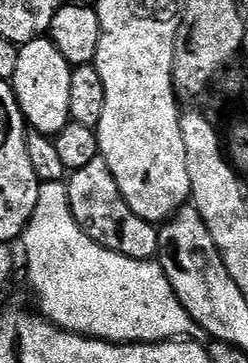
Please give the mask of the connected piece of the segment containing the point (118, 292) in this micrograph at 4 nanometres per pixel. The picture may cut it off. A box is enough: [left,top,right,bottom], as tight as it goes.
[23,182,205,343]

